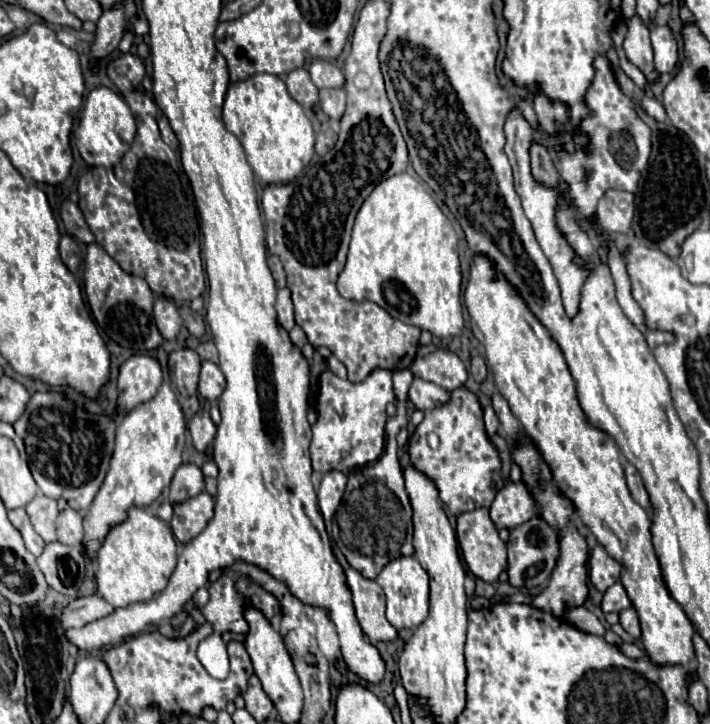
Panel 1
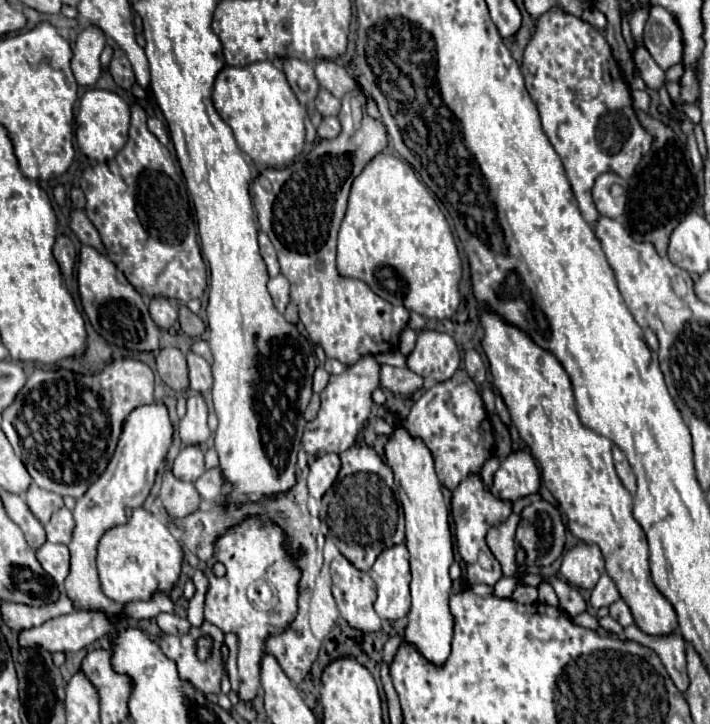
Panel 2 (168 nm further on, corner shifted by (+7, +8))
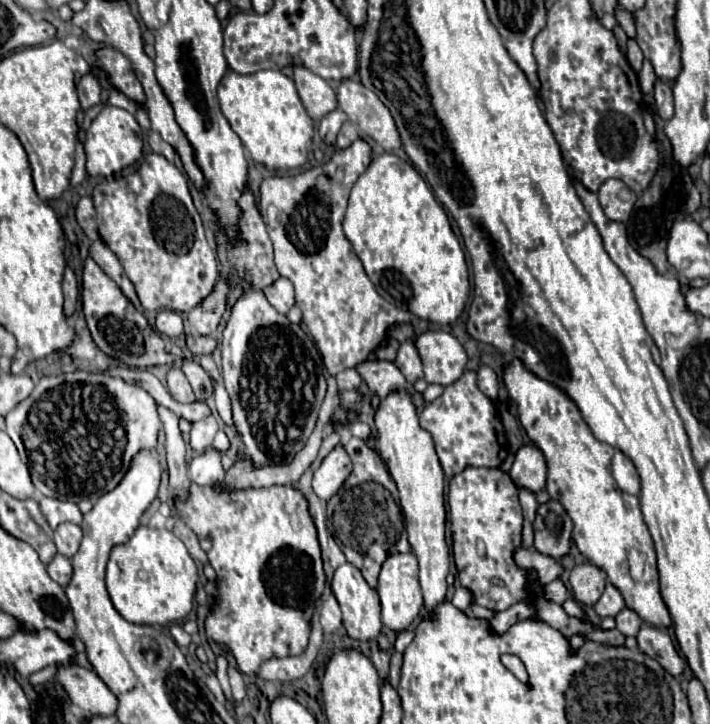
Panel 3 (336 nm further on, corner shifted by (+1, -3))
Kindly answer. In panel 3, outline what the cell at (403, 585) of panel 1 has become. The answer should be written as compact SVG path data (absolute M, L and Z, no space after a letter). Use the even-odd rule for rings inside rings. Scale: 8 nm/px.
M395 553L389 555L387 561L383 563L381 575L379 575L379 585L377 585L377 593L381 597L381 619L383 623L393 629L393 631L405 631L413 619L421 613L423 607L423 597L421 597L421 587L417 581L417 573L419 573L419 565L413 553Z

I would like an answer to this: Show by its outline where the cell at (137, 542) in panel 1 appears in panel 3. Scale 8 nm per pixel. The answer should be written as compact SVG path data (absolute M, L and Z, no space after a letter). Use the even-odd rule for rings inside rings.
M141 525L127 543L115 545L109 555L107 591L115 609L121 613L121 617L125 617L131 623L165 625L187 617L187 613L193 609L195 583L197 583L197 569L187 547L179 541L179 537L175 537L167 529L151 529L147 525Z

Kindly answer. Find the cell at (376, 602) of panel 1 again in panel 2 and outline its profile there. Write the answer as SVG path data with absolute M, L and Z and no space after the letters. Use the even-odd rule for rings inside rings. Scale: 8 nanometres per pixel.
M345 556L331 562L333 596L347 624L361 632L381 630L381 618L373 610L377 598L375 584L367 572L359 572Z

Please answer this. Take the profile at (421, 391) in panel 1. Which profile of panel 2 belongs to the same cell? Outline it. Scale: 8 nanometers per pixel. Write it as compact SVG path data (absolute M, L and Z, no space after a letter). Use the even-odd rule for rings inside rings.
M381 364L379 384L385 386L387 390L391 390L393 394L411 396L415 390L419 390L423 386L423 378L417 376L415 372L411 372L409 368L395 368L395 366Z

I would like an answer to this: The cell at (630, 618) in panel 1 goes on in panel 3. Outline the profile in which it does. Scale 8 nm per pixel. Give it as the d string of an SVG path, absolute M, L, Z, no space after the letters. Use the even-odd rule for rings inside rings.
M623 609L623 611L615 617L615 621L617 621L617 629L619 629L623 635L637 635L637 633L639 633L639 627L643 625L643 619L641 619L635 611L631 611L631 609Z

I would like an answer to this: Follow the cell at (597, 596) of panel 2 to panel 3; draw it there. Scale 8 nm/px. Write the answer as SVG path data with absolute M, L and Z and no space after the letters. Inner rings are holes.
M607 583L601 599L595 603L595 611L597 615L603 619L603 617L615 617L619 611L625 609L625 601L621 597L621 593L611 585Z

